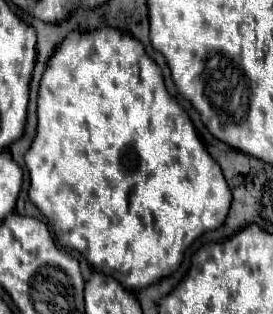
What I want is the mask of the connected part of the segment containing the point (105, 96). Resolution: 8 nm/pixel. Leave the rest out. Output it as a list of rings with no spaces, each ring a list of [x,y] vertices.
[[[104,27],[98,31],[90,31],[90,33],[74,31],[72,35],[68,35],[68,39],[64,39],[64,43],[52,55],[52,59],[48,61],[48,67],[42,75],[40,89],[38,89],[36,137],[34,137],[24,159],[26,159],[28,171],[30,171],[30,199],[40,209],[40,213],[48,219],[48,223],[52,225],[56,239],[64,247],[80,251],[96,271],[112,275],[128,291],[138,291],[138,289],[158,283],[164,277],[170,277],[178,269],[178,265],[184,257],[184,251],[192,245],[192,241],[198,239],[206,231],[218,229],[224,223],[228,209],[230,209],[230,201],[232,201],[232,193],[226,185],[226,179],[224,179],[218,163],[206,151],[206,146],[199,135],[196,135],[188,113],[166,91],[160,67],[146,55],[146,51],[138,39],[116,39],[116,29],[112,29],[112,27]]]

